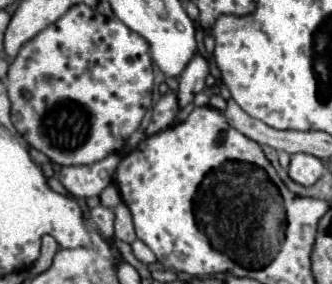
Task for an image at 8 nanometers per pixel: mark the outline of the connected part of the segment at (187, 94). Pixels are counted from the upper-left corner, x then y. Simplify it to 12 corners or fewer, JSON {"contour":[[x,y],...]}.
{"contour":[[197,53],[179,77],[177,103],[203,91],[209,65]]}

